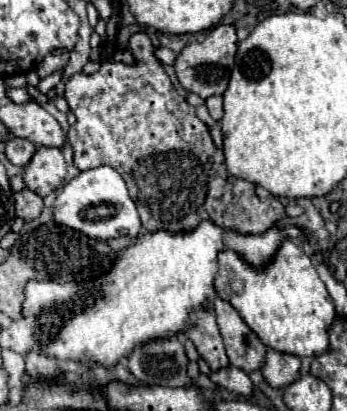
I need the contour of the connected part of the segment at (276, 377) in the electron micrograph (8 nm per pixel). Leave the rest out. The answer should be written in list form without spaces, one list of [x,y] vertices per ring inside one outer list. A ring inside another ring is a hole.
[[[276,350],[266,352],[266,366],[262,368],[264,380],[272,388],[284,388],[298,378],[300,372],[300,358]]]

